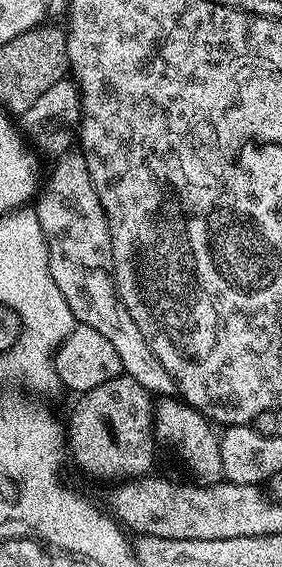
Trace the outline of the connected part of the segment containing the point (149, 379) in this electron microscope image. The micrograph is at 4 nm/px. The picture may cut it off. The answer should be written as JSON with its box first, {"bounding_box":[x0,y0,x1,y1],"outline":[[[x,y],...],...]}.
{"bounding_box":[36,151,174,395],"outline":[[[67,151],[53,165],[54,170],[46,186],[43,189],[41,186],[37,194],[36,208],[40,231],[44,231],[48,247],[50,274],[60,289],[60,295],[64,295],[64,303],[68,303],[77,324],[92,327],[92,331],[100,331],[100,335],[112,343],[116,355],[120,355],[125,376],[136,379],[136,383],[140,383],[140,387],[144,387],[151,395],[173,394],[174,380],[168,371],[164,371],[164,365],[160,359],[156,359],[144,335],[140,335],[140,327],[132,323],[132,315],[128,315],[118,300],[112,272],[112,239],[104,207],[100,207],[96,187],[92,187],[92,175],[88,175],[88,163],[84,155],[81,151]]]}

